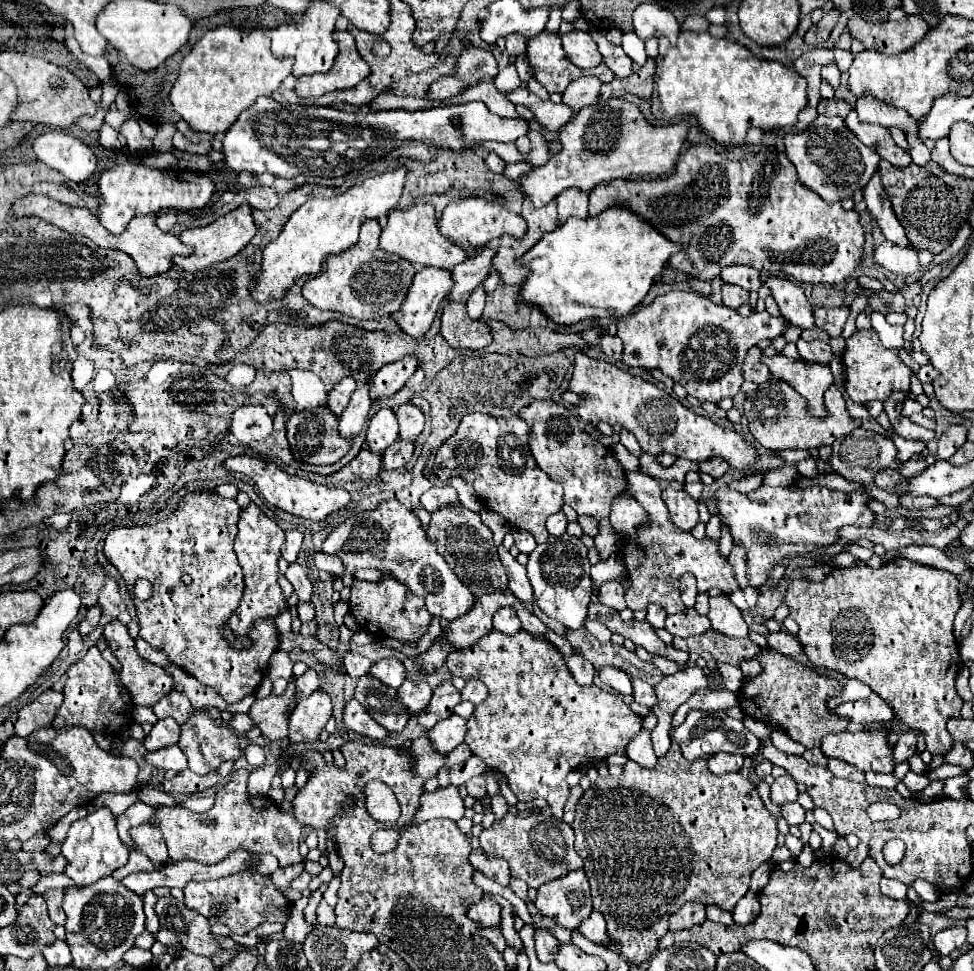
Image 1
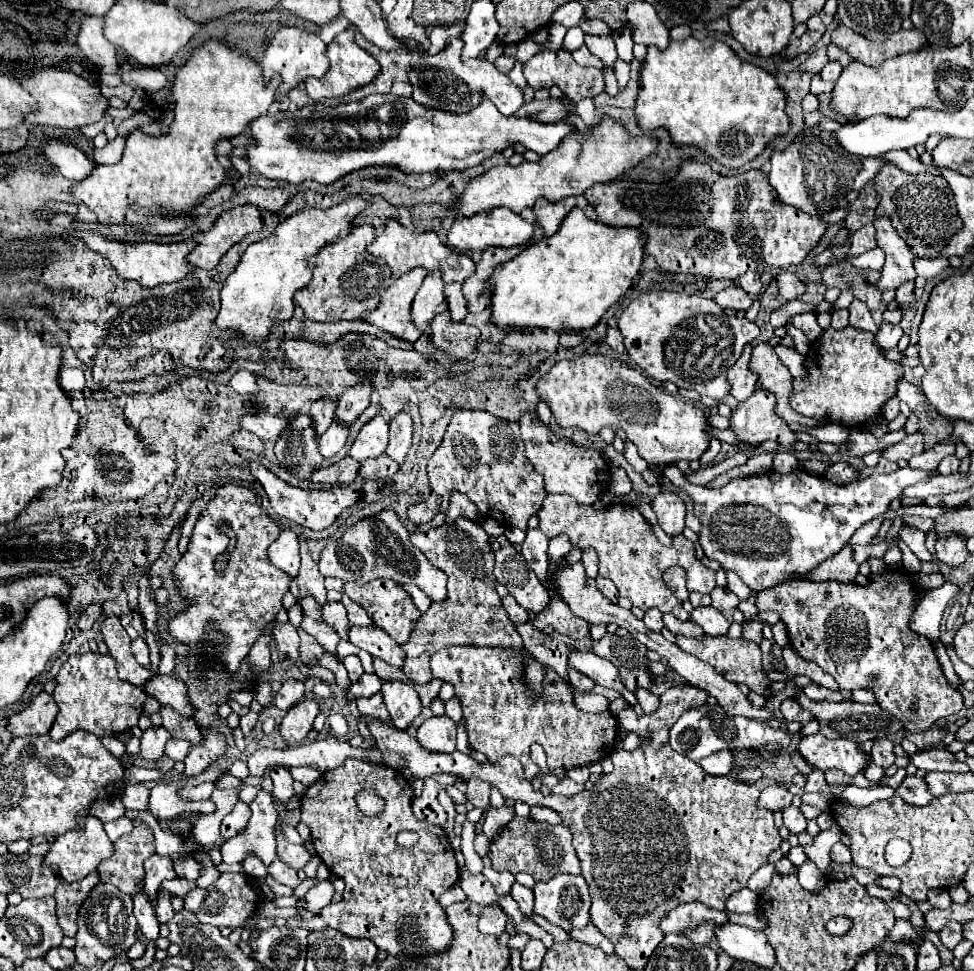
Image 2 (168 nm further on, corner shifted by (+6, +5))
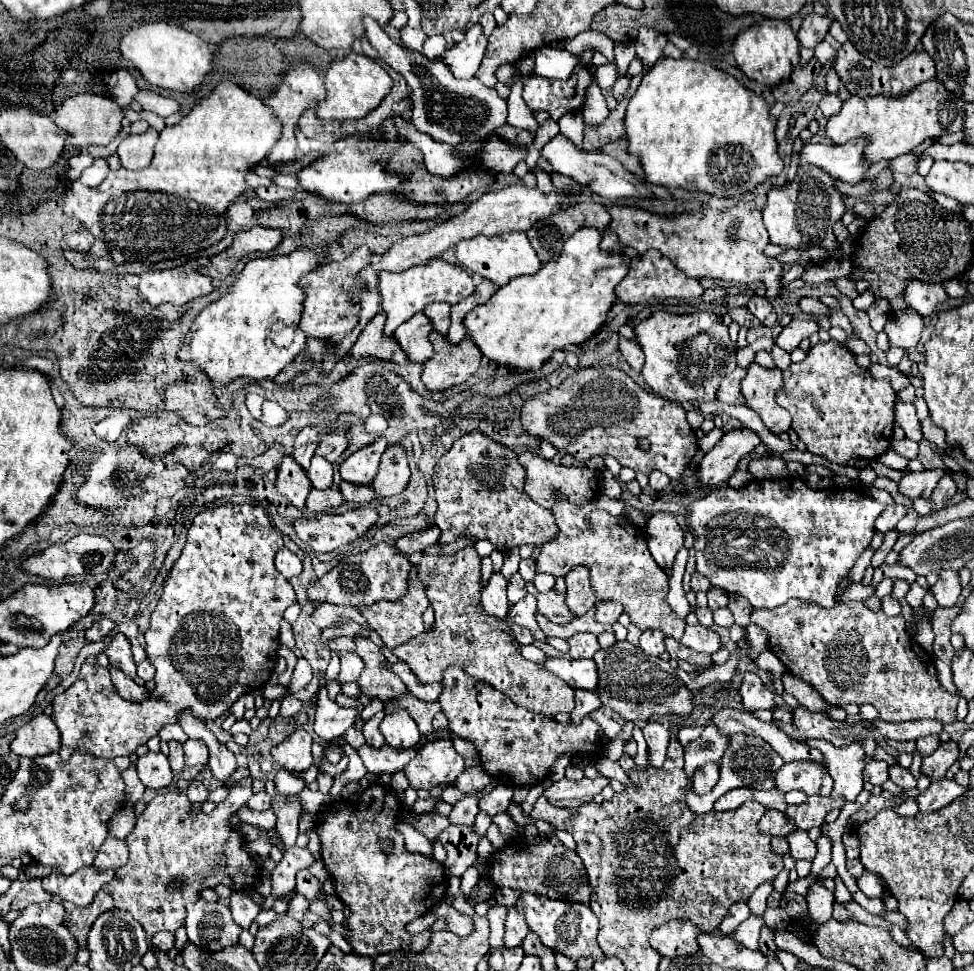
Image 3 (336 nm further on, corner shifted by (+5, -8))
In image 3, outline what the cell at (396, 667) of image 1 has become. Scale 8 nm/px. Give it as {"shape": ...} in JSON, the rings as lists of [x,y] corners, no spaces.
{"shape":[[[319,674],[318,710],[314,718],[314,732],[324,740],[340,738],[356,720],[356,708],[342,708],[327,696],[325,674]]]}

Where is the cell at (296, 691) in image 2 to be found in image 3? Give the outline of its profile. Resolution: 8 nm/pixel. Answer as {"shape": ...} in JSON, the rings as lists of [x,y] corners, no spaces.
{"shape":[[[286,696],[284,700],[282,700],[282,708],[280,708],[280,716],[294,716],[294,714],[298,714],[300,712],[300,708],[302,708],[302,702],[296,698],[296,696]]]}

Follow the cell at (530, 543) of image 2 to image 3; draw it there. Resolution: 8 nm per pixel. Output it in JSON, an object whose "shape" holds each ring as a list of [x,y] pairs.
{"shape":[[[532,558],[522,560],[518,572],[520,572],[520,576],[524,578],[524,582],[532,582],[534,576],[536,576],[536,560],[532,560]]]}

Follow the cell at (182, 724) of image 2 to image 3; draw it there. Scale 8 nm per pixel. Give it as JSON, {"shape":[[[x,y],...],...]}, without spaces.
{"shape":[[[170,740],[170,742],[168,742],[168,748],[170,748],[168,760],[170,760],[172,772],[180,772],[180,770],[184,768],[184,752],[182,752],[182,744],[176,742],[176,740]]]}

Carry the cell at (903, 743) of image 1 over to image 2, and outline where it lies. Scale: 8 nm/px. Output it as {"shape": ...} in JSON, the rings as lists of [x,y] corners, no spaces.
{"shape":[[[879,739],[875,741],[873,749],[871,749],[871,757],[873,757],[873,763],[887,769],[893,765],[895,761],[895,753],[893,753],[893,743],[889,739]]]}

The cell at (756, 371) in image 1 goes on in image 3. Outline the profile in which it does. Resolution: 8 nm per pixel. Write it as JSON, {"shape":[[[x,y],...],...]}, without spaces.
{"shape":[[[736,368],[732,374],[724,376],[720,388],[718,388],[718,400],[728,404],[746,404],[740,392],[740,382],[746,376],[746,368]]]}

